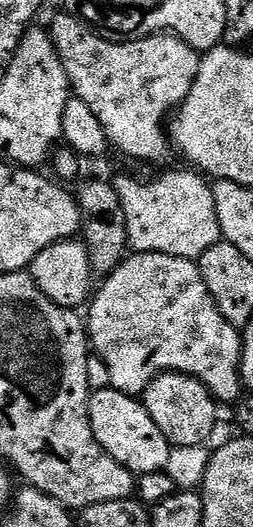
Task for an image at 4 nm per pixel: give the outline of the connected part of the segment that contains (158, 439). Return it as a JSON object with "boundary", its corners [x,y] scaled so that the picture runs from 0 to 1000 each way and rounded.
{"boundary":[[[439,734],[383,736],[348,755],[348,786],[395,846],[526,901],[656,892],[684,846],[668,844],[656,825],[640,825],[625,803],[593,795],[565,759]]]}

